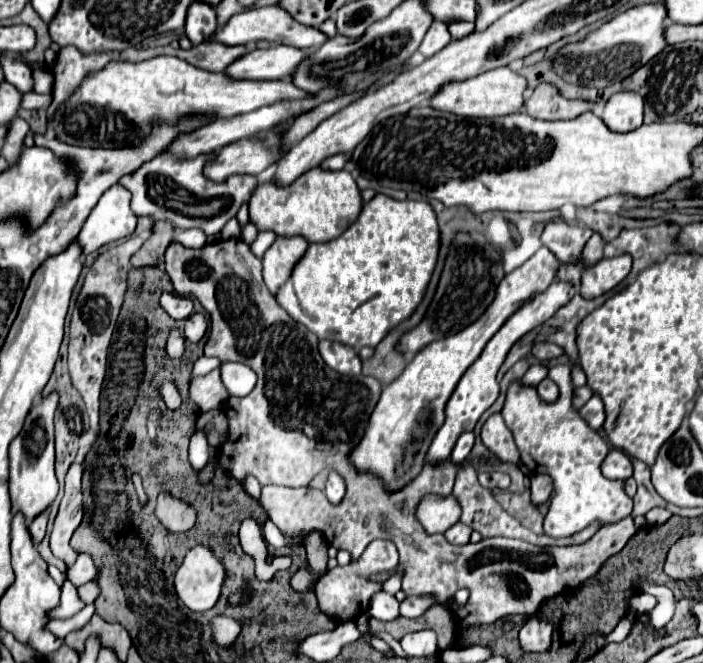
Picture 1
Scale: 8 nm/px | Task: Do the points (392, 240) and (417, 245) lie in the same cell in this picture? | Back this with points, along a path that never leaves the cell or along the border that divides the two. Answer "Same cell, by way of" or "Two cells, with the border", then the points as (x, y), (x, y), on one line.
Same cell, by way of (415, 247)

